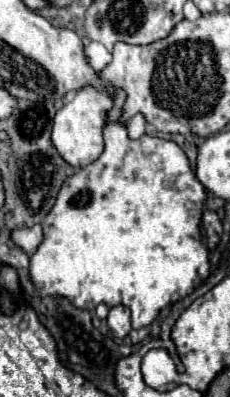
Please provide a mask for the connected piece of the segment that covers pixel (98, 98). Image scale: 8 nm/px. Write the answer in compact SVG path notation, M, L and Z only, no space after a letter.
M86 85L80 89L72 101L66 101L56 117L54 117L54 129L52 129L52 143L58 149L58 153L64 157L66 163L72 167L88 165L100 157L104 151L102 143L102 129L108 123L108 109L114 105L114 93L112 91L98 91L92 85Z

